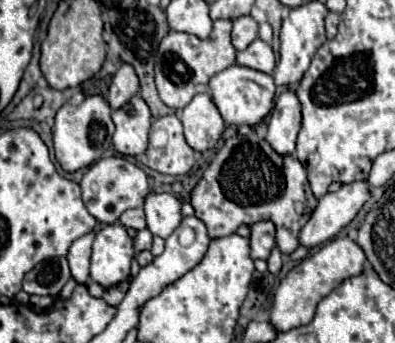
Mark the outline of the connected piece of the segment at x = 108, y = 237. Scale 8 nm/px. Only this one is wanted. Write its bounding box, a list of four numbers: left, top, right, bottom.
[91,225,133,287]

